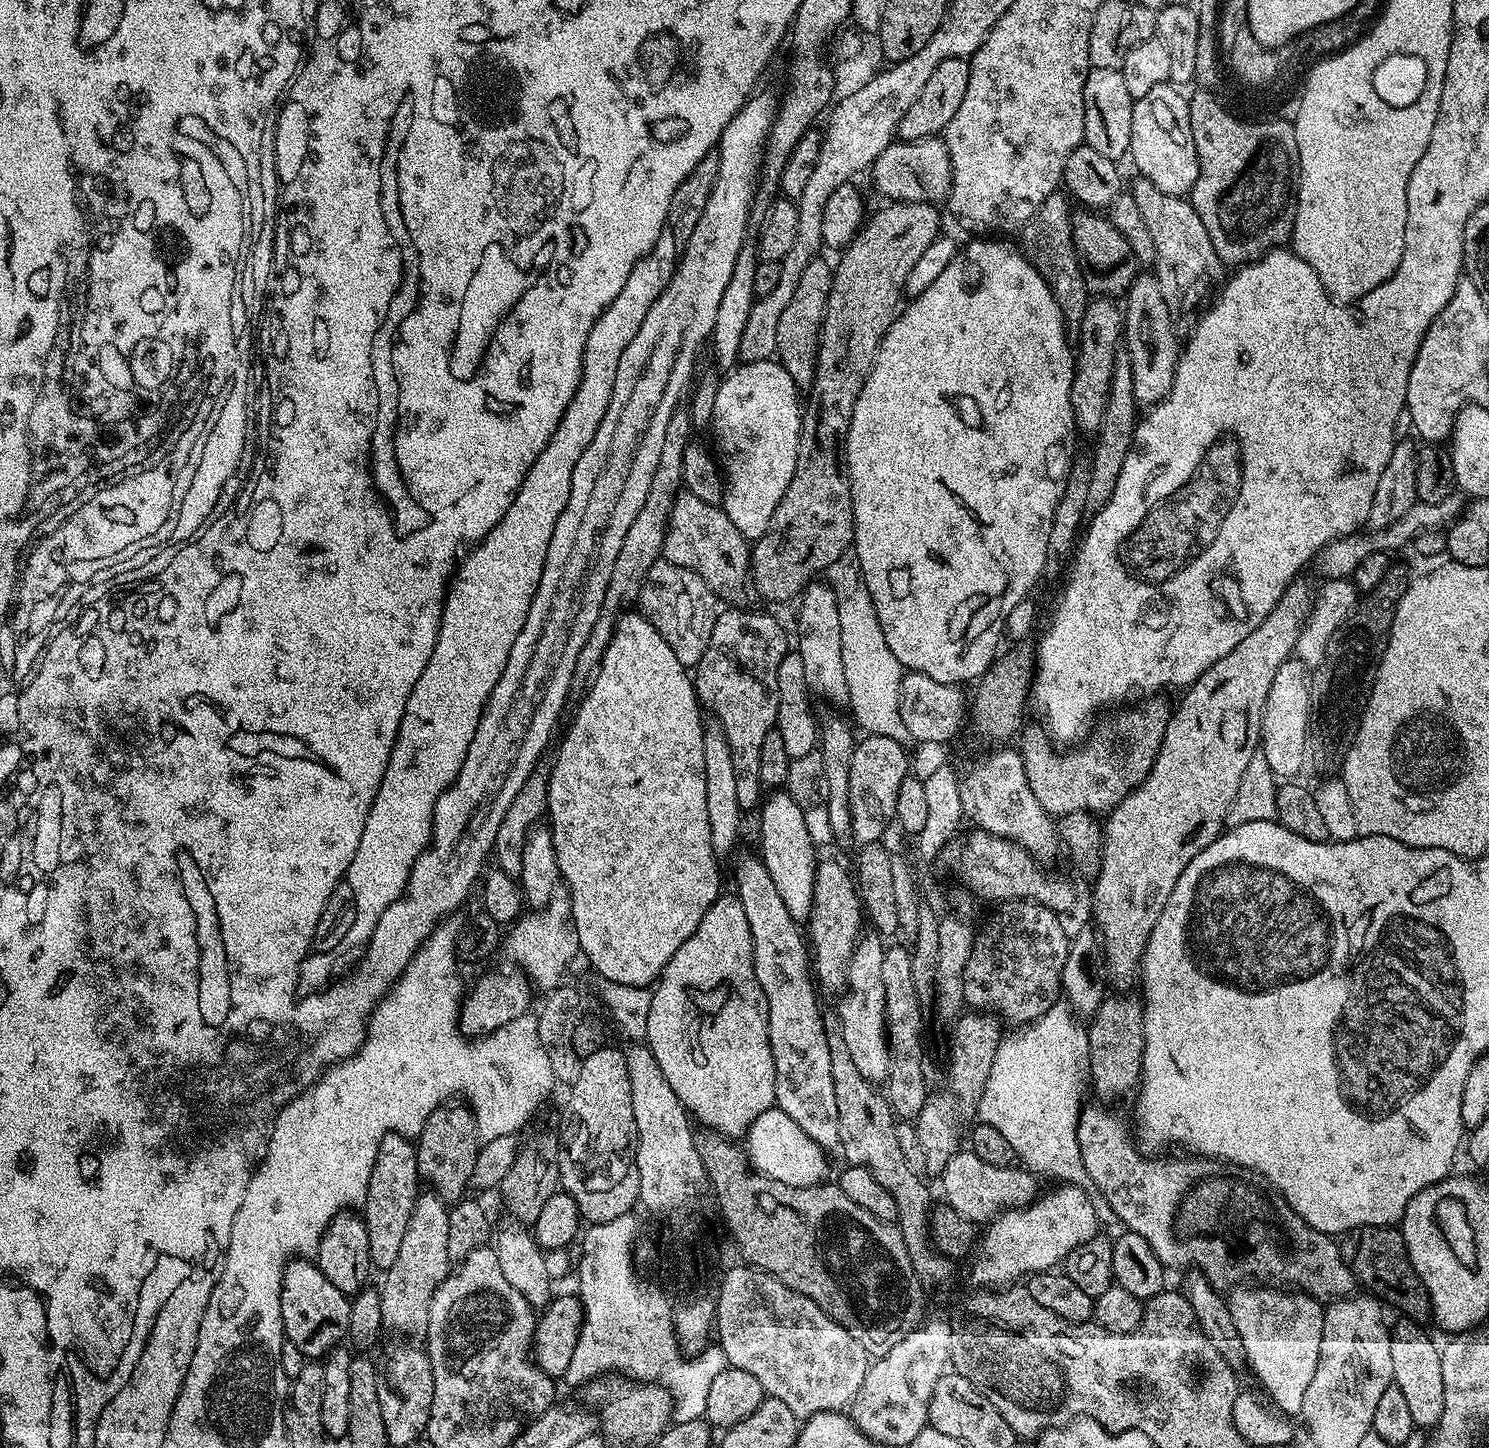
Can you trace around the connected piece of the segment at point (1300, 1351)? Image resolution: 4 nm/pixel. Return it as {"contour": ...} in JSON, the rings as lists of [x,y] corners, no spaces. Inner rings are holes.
{"contour":[[[1276,1286],[1233,1287],[1227,1293],[1226,1303],[1234,1318],[1234,1326],[1238,1326],[1238,1338],[1242,1338],[1244,1360],[1252,1367],[1253,1374],[1260,1379],[1267,1399],[1283,1415],[1289,1418],[1299,1417],[1302,1410],[1302,1398],[1306,1395],[1306,1386],[1310,1386],[1310,1378],[1314,1378],[1314,1370],[1318,1370],[1318,1358],[1322,1350],[1325,1305],[1313,1296],[1307,1296],[1306,1293],[1299,1290],[1291,1292],[1281,1290]]]}

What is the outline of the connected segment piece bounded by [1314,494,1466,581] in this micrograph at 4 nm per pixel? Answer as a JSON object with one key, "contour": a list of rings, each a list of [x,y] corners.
{"contour":[[[1460,494],[1450,495],[1436,505],[1417,502],[1414,506],[1410,506],[1410,510],[1406,510],[1406,514],[1402,518],[1398,518],[1398,522],[1386,526],[1383,530],[1376,530],[1368,534],[1372,536],[1353,534],[1350,536],[1339,536],[1337,540],[1331,540],[1330,543],[1316,553],[1314,565],[1316,564],[1317,570],[1321,572],[1325,581],[1351,577],[1352,571],[1358,566],[1358,562],[1362,562],[1362,558],[1366,558],[1366,554],[1371,552],[1388,552],[1393,550],[1392,548],[1406,547],[1407,549],[1413,543],[1415,537],[1424,531],[1440,530],[1451,524],[1452,521],[1457,520],[1465,507],[1465,497]]]}

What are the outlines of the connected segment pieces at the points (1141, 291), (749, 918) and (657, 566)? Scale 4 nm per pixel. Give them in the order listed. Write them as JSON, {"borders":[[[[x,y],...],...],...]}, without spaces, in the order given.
{"borders":[[[[1141,271],[1122,300],[1122,348],[1130,354],[1137,405],[1157,404],[1172,388],[1176,362],[1182,351],[1181,341],[1176,341],[1176,335],[1178,329],[1172,323],[1170,310],[1166,310],[1162,290],[1158,290],[1158,278],[1151,271]]],[[[755,851],[742,852],[735,857],[737,860],[734,892],[740,897],[742,910],[746,910],[746,922],[750,922],[754,946],[754,974],[758,974],[758,986],[762,986],[762,994],[766,994],[768,1003],[768,1037],[776,1071],[775,1107],[790,1114],[790,1118],[794,1118],[794,1122],[802,1126],[802,1130],[815,1144],[819,1144],[825,1150],[835,1149],[840,1143],[838,1101],[834,1098],[828,1032],[824,1029],[825,1013],[820,1012],[820,1000],[816,997],[818,984],[814,979],[813,965],[810,963],[810,948],[801,925],[792,917],[790,910],[786,910],[786,905],[774,886],[774,878],[770,878],[770,870],[766,870],[763,860]]],[[[663,558],[654,562],[644,579],[638,601],[639,611],[662,634],[666,646],[674,650],[674,658],[686,669],[695,669],[696,663],[710,646],[710,634],[714,634],[714,622],[718,615],[716,595],[690,570],[674,566]]]]}

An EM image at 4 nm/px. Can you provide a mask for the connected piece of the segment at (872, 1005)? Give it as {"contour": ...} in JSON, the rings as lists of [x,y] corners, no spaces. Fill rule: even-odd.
{"contour":[[[868,930],[856,941],[852,960],[848,963],[848,979],[840,1000],[838,1023],[844,1036],[846,1050],[854,1058],[854,1066],[862,1070],[862,1078],[880,1086],[888,1079],[888,1037],[884,1030],[884,1007],[886,1006],[886,988],[882,986],[882,958],[885,941],[875,931]]]}

